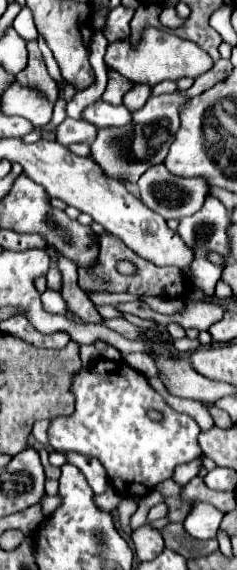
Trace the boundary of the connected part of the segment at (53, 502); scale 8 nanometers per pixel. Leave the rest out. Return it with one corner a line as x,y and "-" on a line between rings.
58,493
55,496
43,496
40,500
44,517
49,517
61,504
61,498

